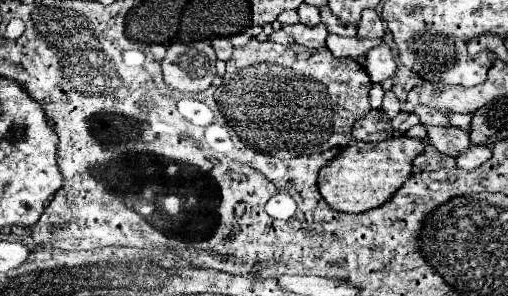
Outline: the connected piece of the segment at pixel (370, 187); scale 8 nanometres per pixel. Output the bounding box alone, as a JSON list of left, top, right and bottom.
[319,135,425,213]

